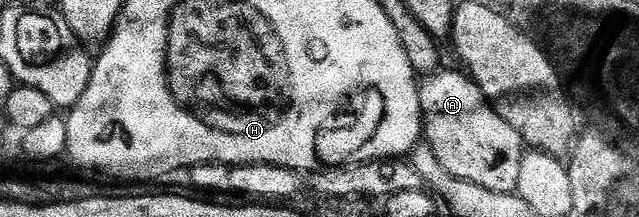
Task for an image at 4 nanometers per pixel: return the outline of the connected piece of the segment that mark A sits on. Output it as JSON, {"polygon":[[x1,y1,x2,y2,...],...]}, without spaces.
{"polygon":[[444,68,425,77,419,87,420,112,424,115,422,134,430,148,434,148,438,164,442,164,450,176,470,184,482,184,482,188,490,188,490,192,516,193,525,144,518,132,502,120,471,77]]}

